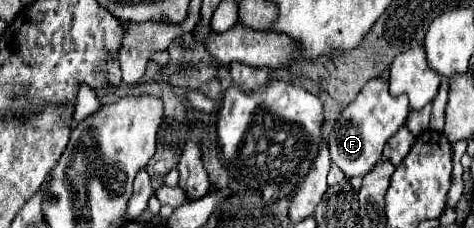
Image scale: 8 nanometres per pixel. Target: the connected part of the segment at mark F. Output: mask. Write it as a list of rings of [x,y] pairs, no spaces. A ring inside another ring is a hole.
[[[383,78],[369,80],[357,98],[345,106],[335,122],[329,138],[327,148],[331,152],[331,160],[345,172],[347,178],[351,176],[365,176],[375,168],[381,160],[385,142],[405,124],[409,114],[409,100],[407,96],[391,96],[387,82]]]

